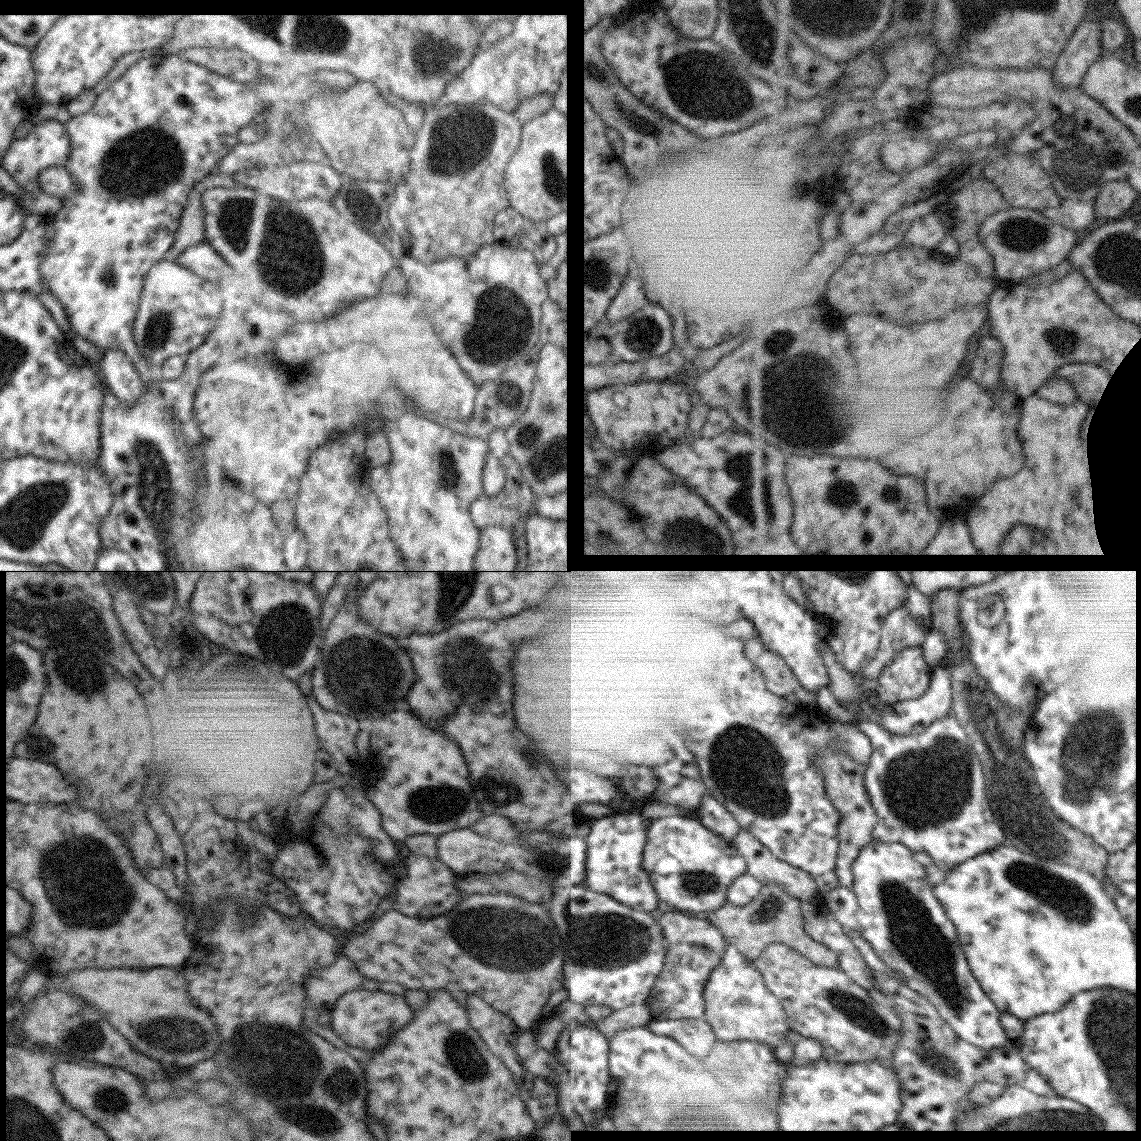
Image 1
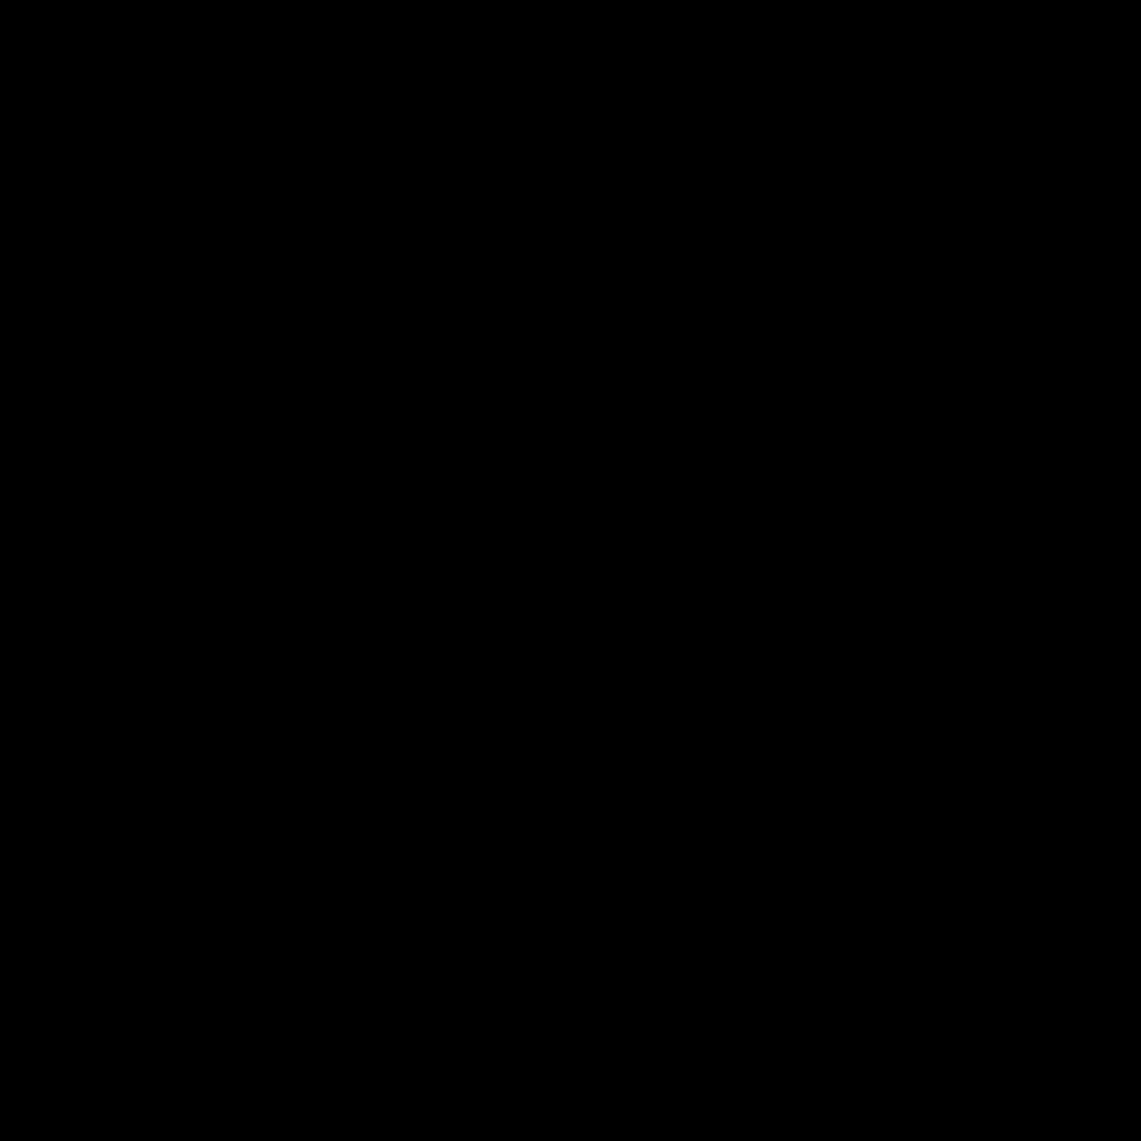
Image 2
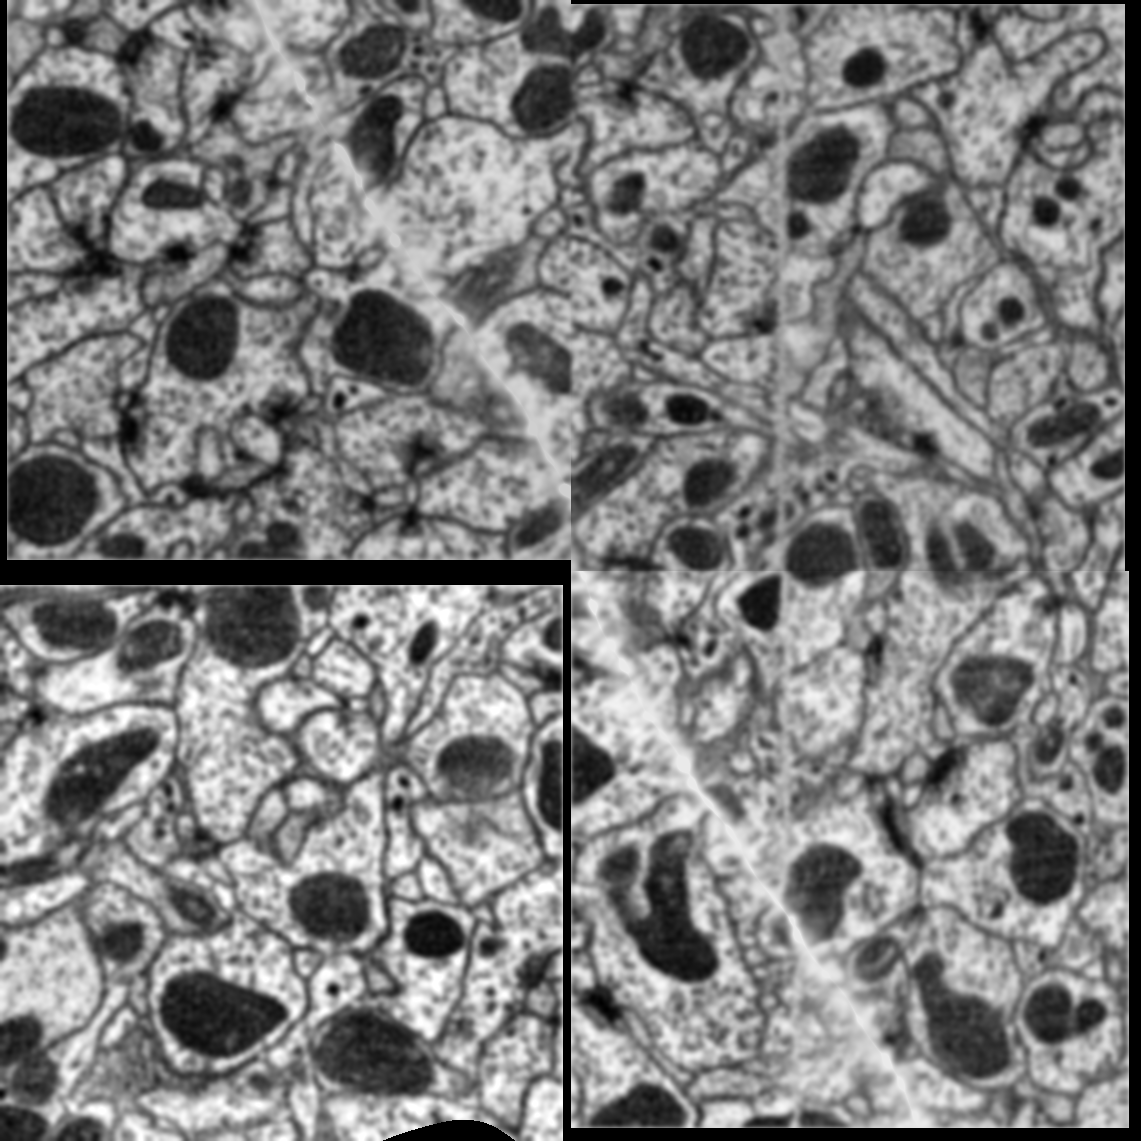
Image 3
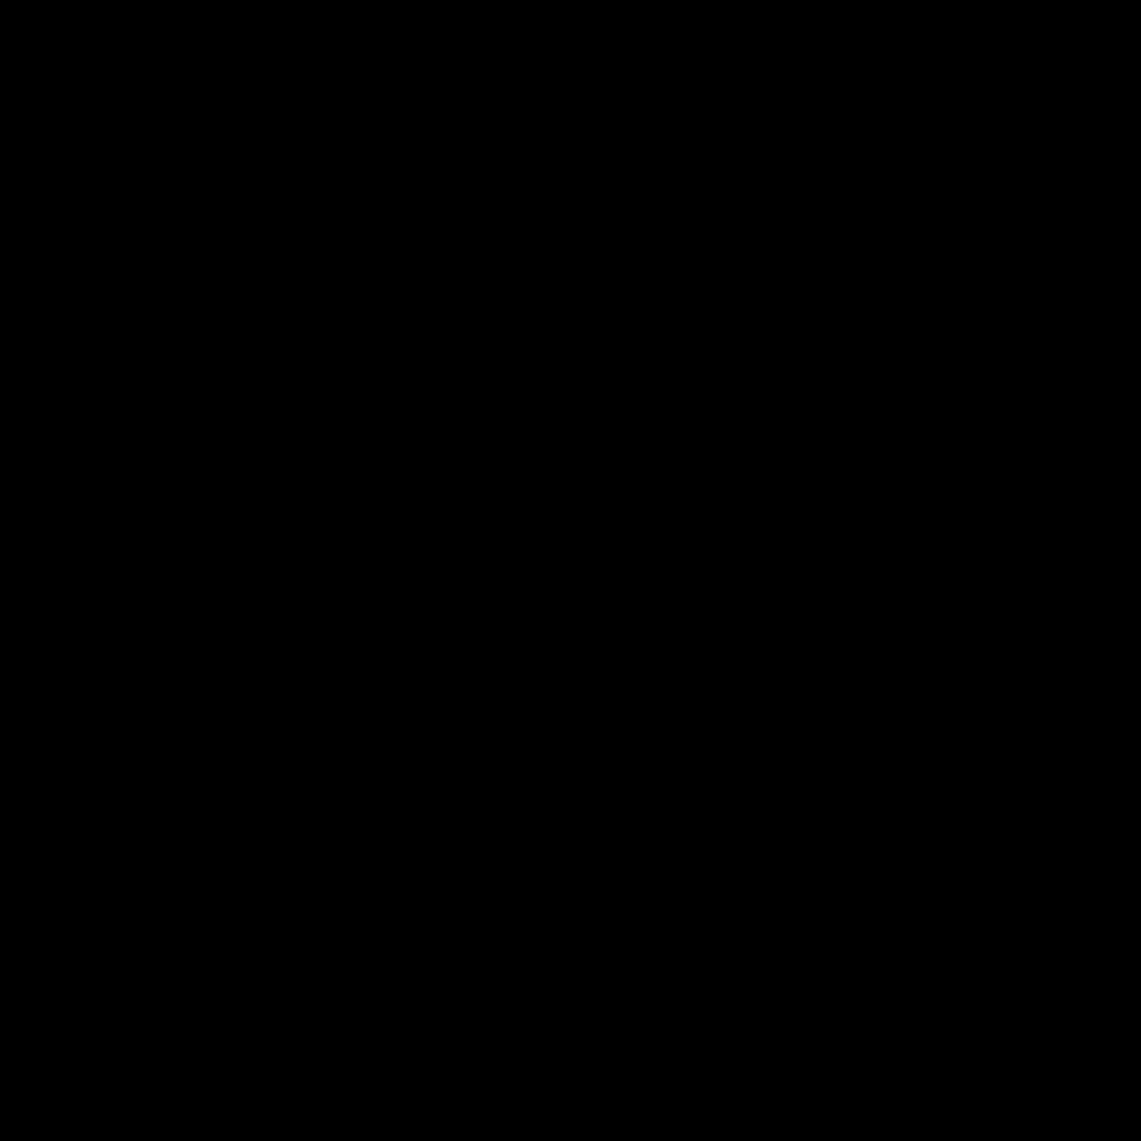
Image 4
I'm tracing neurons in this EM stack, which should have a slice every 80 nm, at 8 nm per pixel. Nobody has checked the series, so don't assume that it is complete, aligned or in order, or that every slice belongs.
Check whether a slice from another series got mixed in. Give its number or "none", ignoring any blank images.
none

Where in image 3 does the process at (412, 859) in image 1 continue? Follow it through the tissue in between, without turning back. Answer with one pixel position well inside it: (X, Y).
(404, 847)

